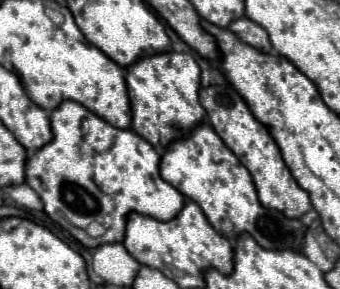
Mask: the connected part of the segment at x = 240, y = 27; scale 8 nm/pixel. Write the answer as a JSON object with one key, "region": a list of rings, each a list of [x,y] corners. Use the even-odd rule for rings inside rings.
{"region":[[[239,18],[239,20],[231,22],[229,30],[235,32],[241,42],[245,42],[245,44],[249,44],[253,48],[259,48],[261,52],[271,52],[271,42],[269,42],[267,32],[259,24],[255,24],[253,20]]]}

